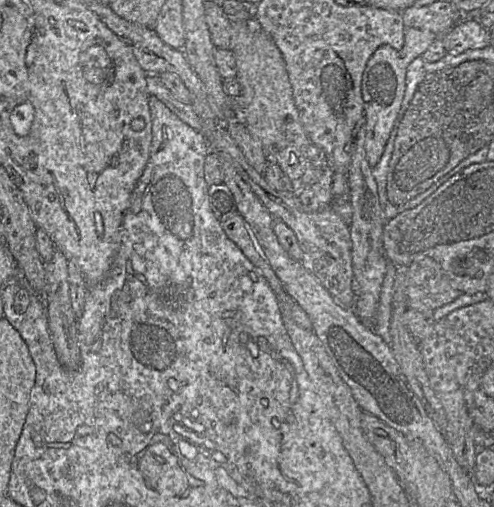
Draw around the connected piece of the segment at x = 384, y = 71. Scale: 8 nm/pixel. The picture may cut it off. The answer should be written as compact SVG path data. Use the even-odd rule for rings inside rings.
M405 27L404 45L400 51L389 45L381 45L367 62L361 90L366 119L365 152L371 168L379 162L401 109L406 89L407 68L414 59L422 57L435 39L436 35L430 31Z

